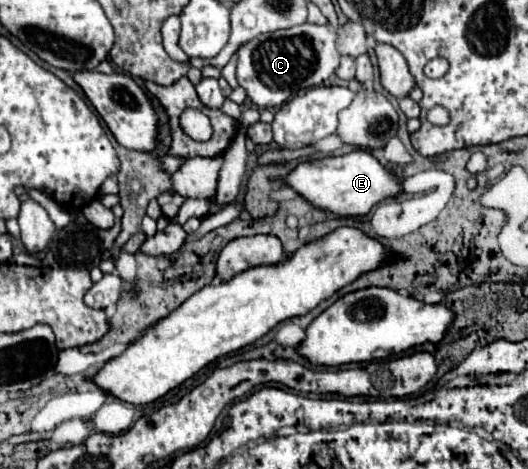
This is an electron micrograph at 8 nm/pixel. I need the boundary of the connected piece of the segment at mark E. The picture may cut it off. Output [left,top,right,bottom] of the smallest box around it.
[283,149,401,217]

